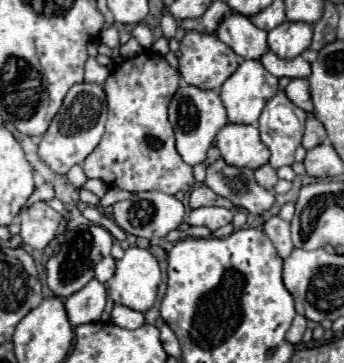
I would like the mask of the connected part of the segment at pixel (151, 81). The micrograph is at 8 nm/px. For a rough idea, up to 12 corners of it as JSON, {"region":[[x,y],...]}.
{"region":[[164,56],[124,60],[104,82],[106,132],[82,162],[128,192],[190,192]]}

